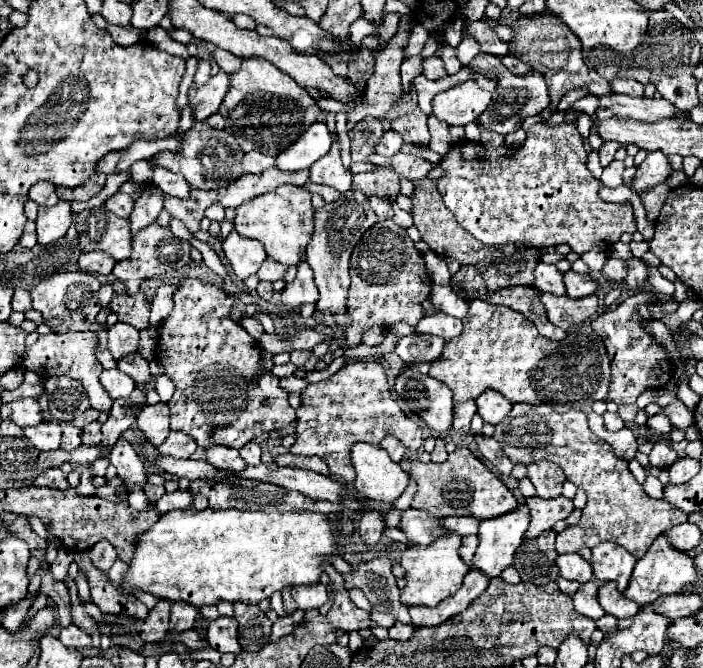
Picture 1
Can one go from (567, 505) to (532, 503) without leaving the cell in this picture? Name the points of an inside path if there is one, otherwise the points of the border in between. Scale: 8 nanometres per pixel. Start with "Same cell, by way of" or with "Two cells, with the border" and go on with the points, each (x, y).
Same cell, by way of (566, 504), (558, 502)

